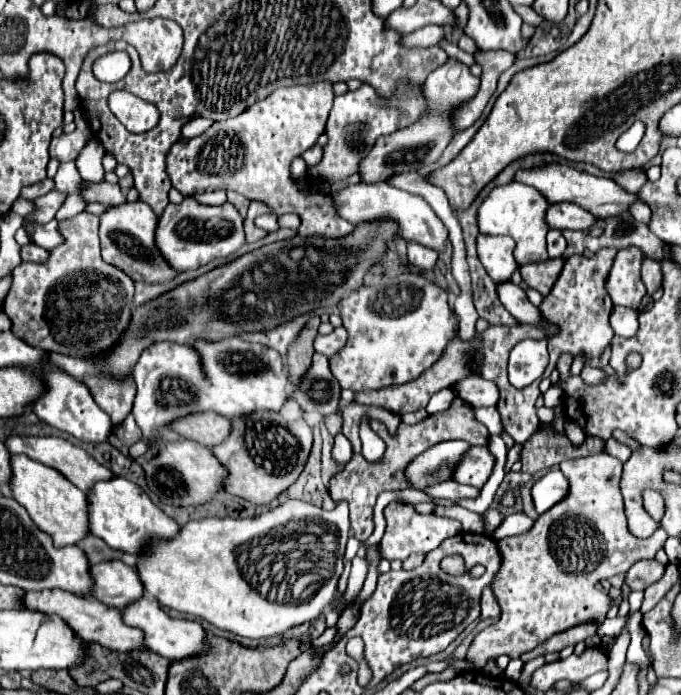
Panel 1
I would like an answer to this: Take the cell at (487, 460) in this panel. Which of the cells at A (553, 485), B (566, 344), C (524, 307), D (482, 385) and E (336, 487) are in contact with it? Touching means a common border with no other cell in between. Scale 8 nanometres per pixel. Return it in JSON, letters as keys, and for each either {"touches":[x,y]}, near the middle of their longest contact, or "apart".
{"A":"apart","B":"apart","C":"apart","D":"apart","E":{"touches":[478,445]}}

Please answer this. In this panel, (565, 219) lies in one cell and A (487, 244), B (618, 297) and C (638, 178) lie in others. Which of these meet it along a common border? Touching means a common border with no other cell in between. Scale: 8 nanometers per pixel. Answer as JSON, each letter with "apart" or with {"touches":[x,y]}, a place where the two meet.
{"A":"apart","B":"apart","C":"apart"}

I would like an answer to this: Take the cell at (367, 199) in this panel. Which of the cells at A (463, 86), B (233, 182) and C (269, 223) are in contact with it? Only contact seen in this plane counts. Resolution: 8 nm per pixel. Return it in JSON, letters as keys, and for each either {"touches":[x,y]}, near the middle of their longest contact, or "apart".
{"A":{"touches":[373,184]},"B":{"touches":[339,212]},"C":"apart"}

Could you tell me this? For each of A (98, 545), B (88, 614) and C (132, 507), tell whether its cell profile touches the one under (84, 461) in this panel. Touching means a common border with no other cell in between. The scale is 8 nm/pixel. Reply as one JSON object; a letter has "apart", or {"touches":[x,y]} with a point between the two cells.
{"A":"apart","B":"apart","C":{"touches":[99,480]}}

